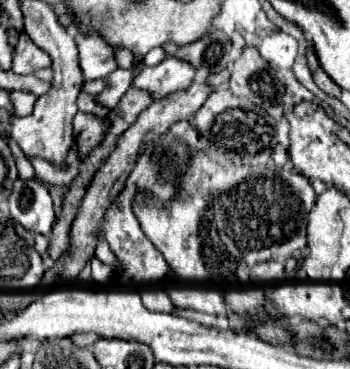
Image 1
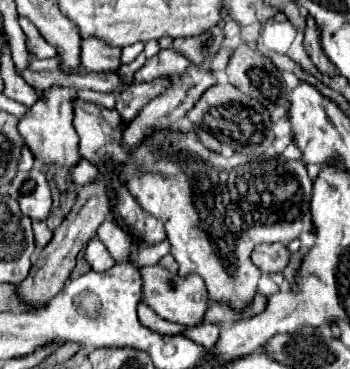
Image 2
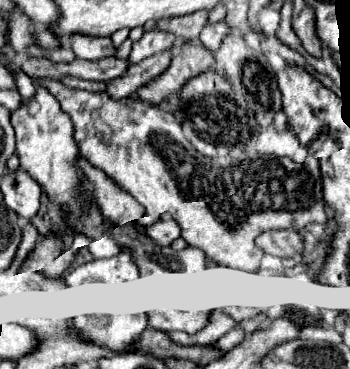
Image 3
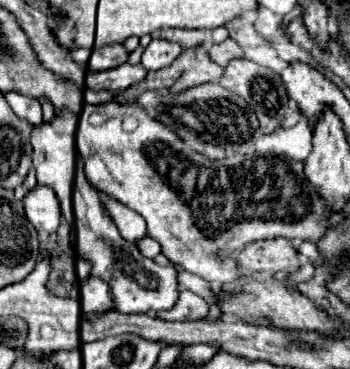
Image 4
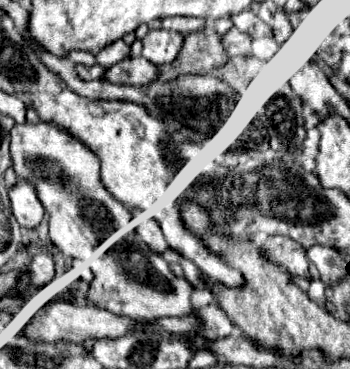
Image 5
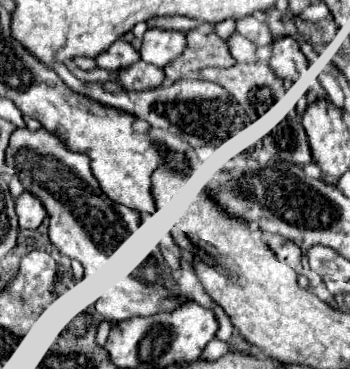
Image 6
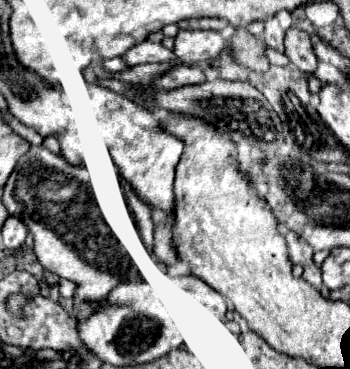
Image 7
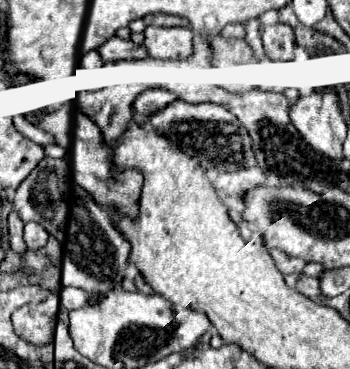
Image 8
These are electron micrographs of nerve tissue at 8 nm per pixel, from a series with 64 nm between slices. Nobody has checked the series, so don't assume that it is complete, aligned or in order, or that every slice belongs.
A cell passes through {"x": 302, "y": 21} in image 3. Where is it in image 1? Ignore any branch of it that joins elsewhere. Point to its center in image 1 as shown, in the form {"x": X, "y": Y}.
{"x": 324, "y": 81}

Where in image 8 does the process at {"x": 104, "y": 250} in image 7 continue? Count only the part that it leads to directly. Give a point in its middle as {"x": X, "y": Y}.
{"x": 83, "y": 249}

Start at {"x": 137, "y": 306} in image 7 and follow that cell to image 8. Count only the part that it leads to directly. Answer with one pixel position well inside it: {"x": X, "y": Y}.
{"x": 130, "y": 333}

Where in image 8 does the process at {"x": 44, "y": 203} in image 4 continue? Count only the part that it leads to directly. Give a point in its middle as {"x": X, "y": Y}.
{"x": 35, "y": 236}

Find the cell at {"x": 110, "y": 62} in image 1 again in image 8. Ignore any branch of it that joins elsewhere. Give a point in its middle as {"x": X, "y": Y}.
{"x": 117, "y": 49}

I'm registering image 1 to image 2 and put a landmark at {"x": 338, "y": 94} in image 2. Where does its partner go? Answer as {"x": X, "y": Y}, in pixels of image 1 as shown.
{"x": 339, "y": 105}

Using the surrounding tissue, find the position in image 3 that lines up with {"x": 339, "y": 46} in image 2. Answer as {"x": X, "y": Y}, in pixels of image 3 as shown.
{"x": 329, "y": 38}

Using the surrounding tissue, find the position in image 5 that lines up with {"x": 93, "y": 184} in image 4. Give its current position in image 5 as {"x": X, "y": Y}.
{"x": 104, "y": 181}

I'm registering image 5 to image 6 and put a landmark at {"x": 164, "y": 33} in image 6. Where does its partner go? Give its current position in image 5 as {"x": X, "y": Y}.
{"x": 169, "y": 32}

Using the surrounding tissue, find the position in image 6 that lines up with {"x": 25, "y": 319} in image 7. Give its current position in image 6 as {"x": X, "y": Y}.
{"x": 33, "y": 304}

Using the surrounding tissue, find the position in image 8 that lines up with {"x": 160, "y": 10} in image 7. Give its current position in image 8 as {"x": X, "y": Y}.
{"x": 129, "y": 6}

